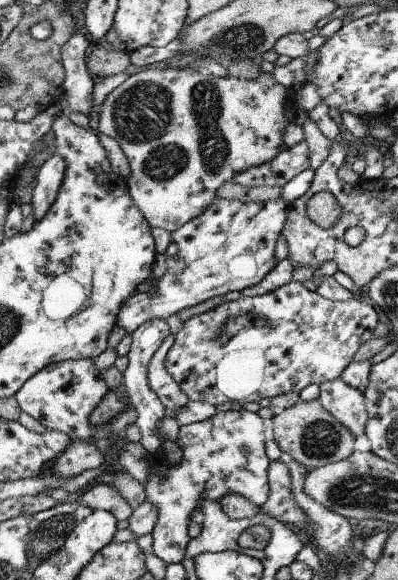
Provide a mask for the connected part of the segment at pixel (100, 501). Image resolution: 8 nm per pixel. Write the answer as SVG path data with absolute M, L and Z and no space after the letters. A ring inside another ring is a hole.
M98 480L88 486L78 498L88 508L110 512L116 520L126 520L133 510L107 480Z

